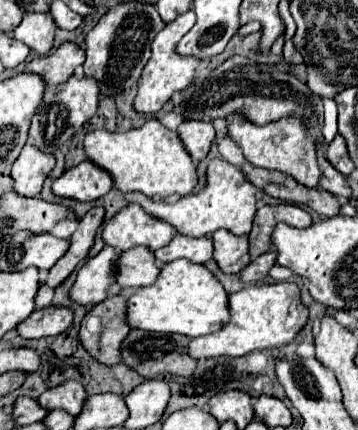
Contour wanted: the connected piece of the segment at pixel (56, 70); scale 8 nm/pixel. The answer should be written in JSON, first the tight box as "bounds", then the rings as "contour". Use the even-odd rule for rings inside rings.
{"bounds":[26,41,86,85],"contour":[[[66,41],[52,55],[32,59],[26,71],[44,77],[46,85],[60,85],[74,73],[76,67],[84,63],[84,59],[86,59],[86,51],[80,45]]]}

